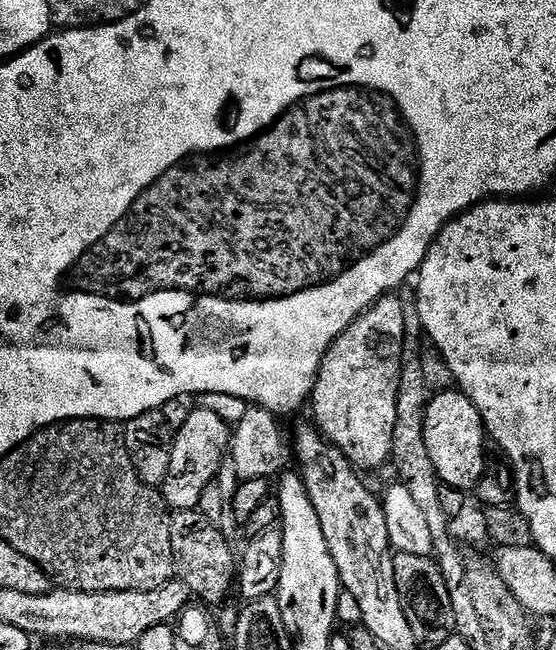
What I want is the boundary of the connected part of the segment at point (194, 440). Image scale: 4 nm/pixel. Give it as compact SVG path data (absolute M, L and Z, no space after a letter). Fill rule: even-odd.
M211 407L196 408L184 420L180 432L175 433L172 442L172 453L170 454L170 470L166 482L162 486L164 501L168 503L169 509L176 512L190 512L200 507L200 499L206 490L217 479L219 467L222 466L223 458L230 452L230 426L219 417Z

